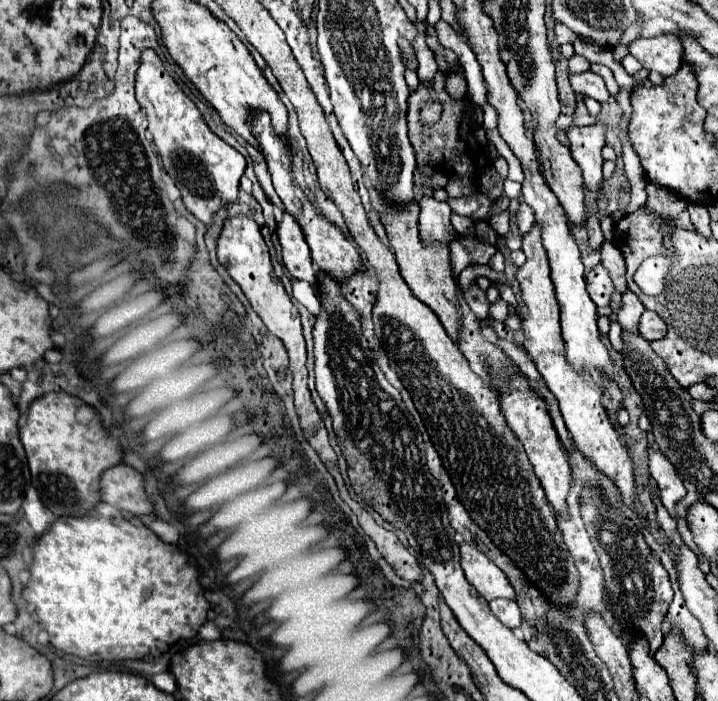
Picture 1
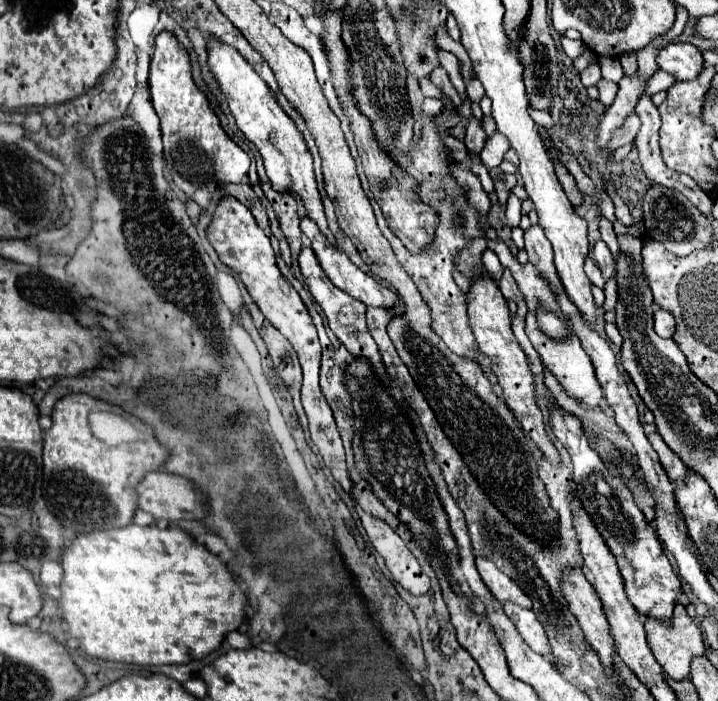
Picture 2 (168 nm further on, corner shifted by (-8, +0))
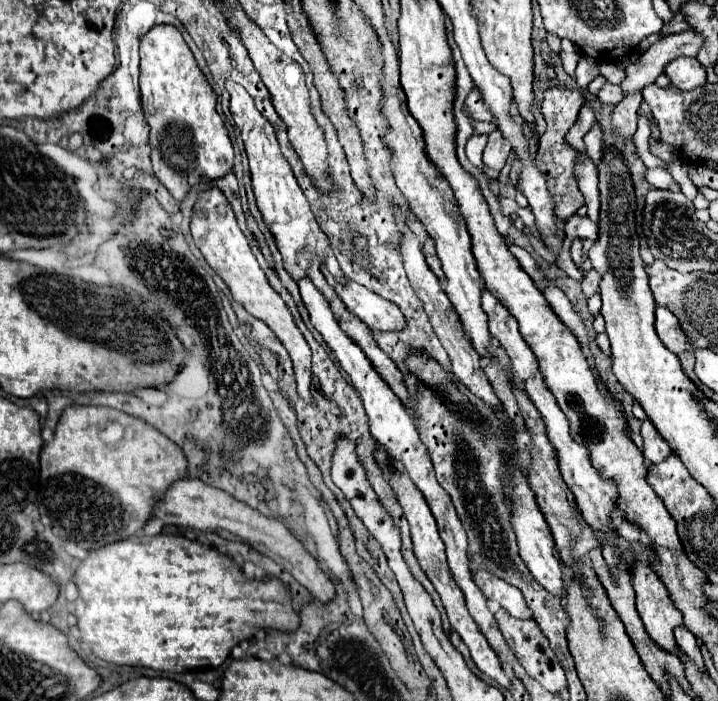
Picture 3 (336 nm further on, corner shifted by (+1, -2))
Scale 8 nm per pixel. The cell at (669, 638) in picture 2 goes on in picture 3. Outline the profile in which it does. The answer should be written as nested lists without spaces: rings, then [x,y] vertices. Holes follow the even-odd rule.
[[[635,560],[633,568],[633,588],[637,596],[637,610],[649,632],[651,640],[667,652],[675,652],[673,628],[683,624],[681,612],[673,606],[667,588],[659,576],[651,570],[647,560]]]

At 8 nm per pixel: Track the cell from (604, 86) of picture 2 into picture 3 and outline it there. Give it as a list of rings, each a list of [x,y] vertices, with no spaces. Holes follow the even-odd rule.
[[[605,84],[601,88],[601,92],[597,94],[597,98],[603,102],[603,104],[619,104],[623,98],[625,98],[625,92],[621,90],[621,86],[615,86],[615,84]]]

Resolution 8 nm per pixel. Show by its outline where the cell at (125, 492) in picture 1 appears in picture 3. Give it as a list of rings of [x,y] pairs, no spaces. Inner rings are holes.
[[[185,478],[177,480],[167,494],[157,502],[155,518],[161,518],[165,524],[175,524],[175,526],[189,526],[195,530],[205,530],[205,532],[215,532],[225,540],[237,540],[245,542],[257,552],[269,556],[277,564],[281,564],[287,572],[291,572],[299,584],[303,584],[317,600],[329,602],[335,598],[335,586],[331,578],[319,568],[317,560],[305,550],[305,546],[279,522],[273,518],[263,516],[261,512],[247,508],[247,504],[235,500],[227,492],[213,488],[209,484],[203,484],[201,480],[195,478]]]

